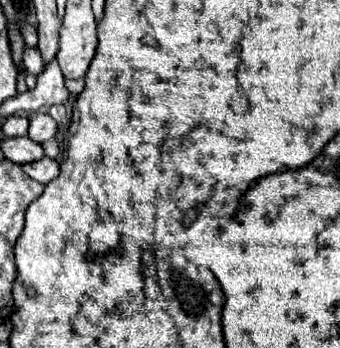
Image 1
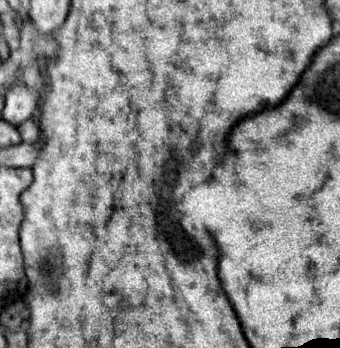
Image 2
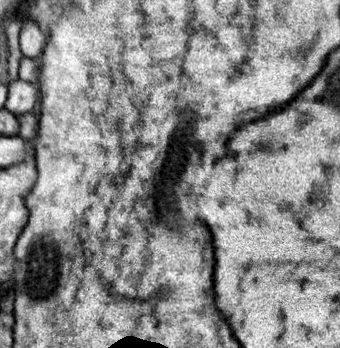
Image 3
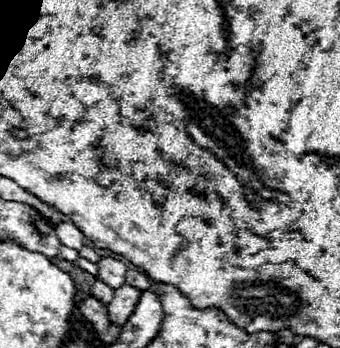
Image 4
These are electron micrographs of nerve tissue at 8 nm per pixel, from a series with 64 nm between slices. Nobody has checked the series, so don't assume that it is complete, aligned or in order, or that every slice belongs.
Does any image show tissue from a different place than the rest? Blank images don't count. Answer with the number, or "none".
none

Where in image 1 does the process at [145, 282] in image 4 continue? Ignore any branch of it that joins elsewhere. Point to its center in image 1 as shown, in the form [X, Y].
[51, 149]

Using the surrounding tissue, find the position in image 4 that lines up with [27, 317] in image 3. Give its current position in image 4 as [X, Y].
[312, 323]

